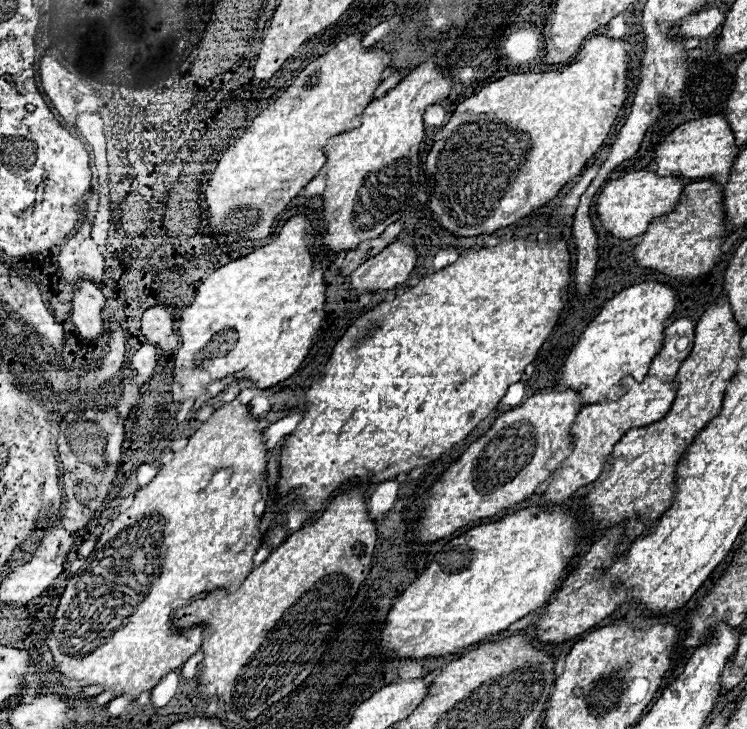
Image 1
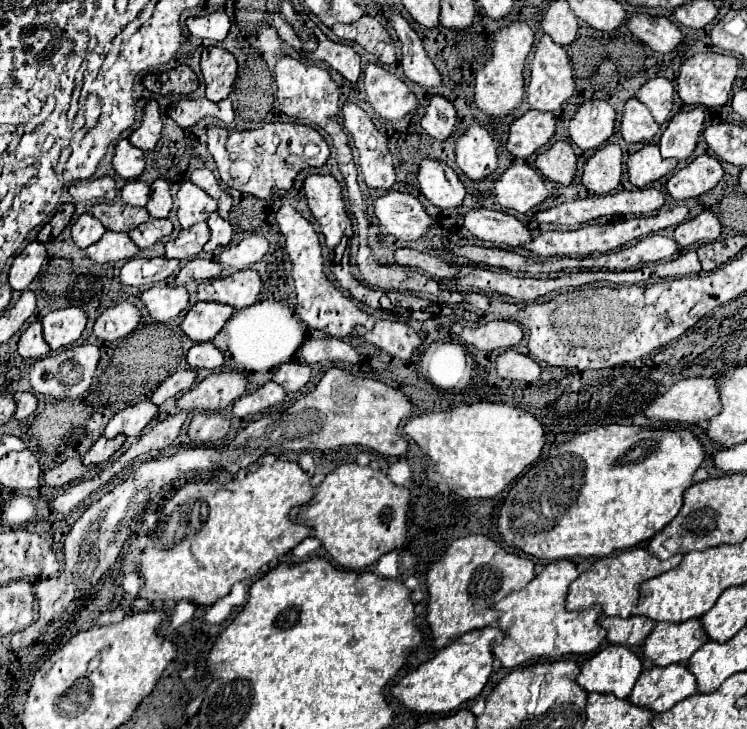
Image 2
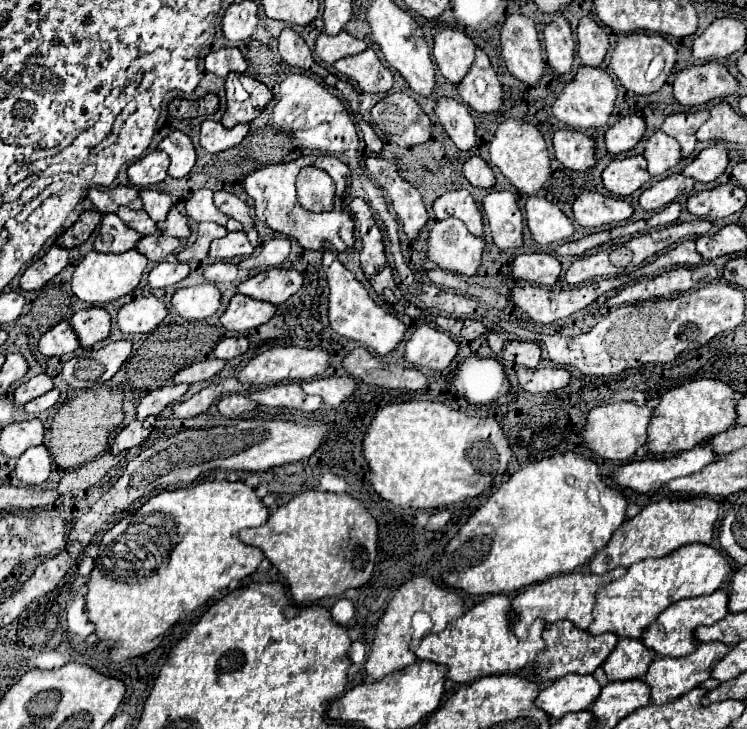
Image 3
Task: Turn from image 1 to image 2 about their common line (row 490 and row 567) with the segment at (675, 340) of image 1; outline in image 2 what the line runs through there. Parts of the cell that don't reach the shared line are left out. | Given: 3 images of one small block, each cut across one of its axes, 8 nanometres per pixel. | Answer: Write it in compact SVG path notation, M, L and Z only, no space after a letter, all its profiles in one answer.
M556 560L546 564L546 568L530 580L524 590L508 594L496 610L502 612L498 618L498 628L504 634L500 644L494 644L494 658L500 660L504 668L516 668L526 662L534 662L534 658L558 660L568 654L592 654L600 648L606 632L598 626L596 618L600 614L600 606L584 608L584 612L566 612L564 600L570 582L578 578L576 564L570 560Z

